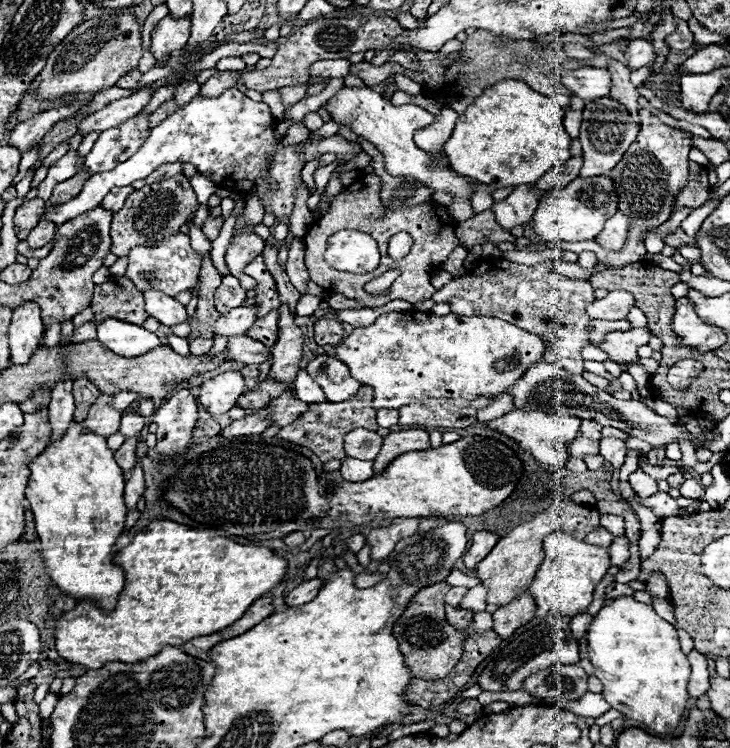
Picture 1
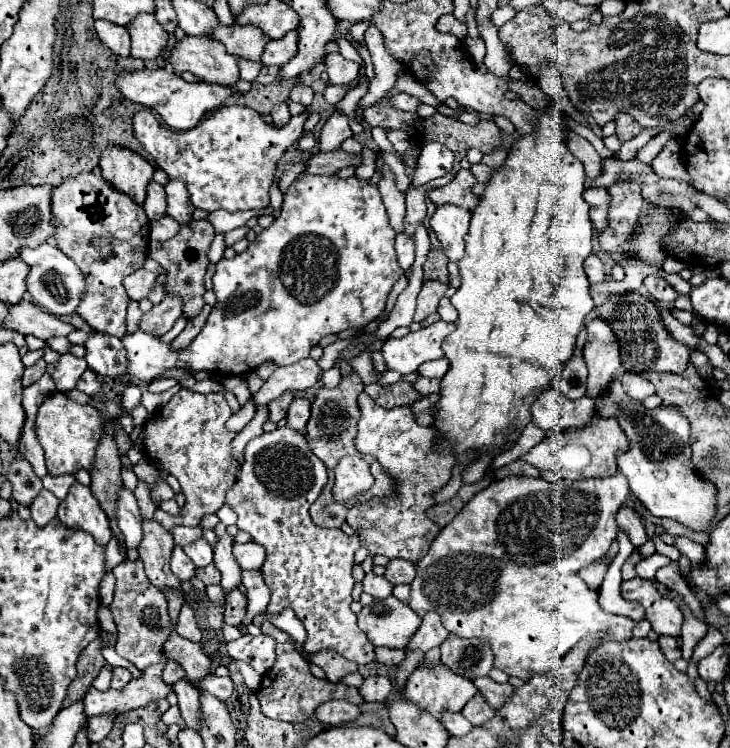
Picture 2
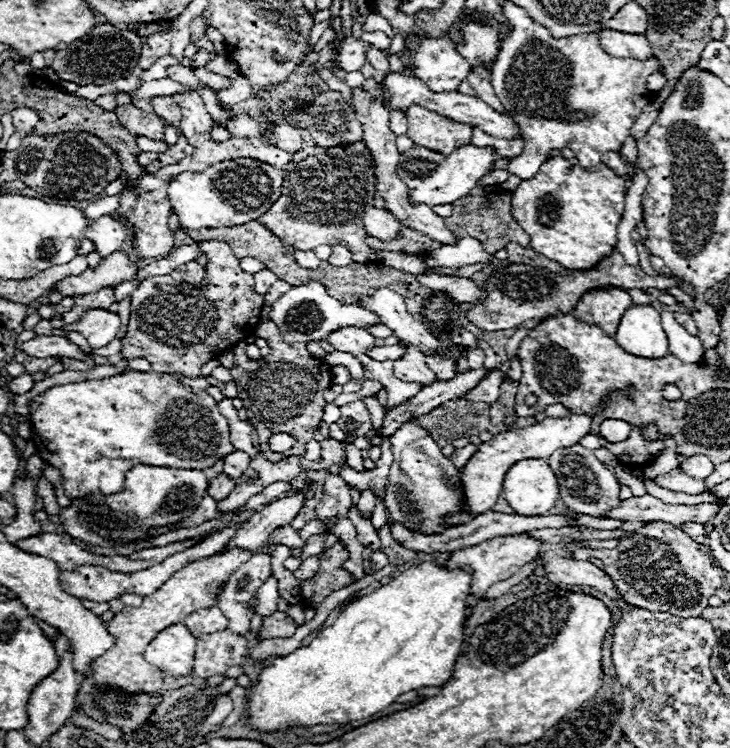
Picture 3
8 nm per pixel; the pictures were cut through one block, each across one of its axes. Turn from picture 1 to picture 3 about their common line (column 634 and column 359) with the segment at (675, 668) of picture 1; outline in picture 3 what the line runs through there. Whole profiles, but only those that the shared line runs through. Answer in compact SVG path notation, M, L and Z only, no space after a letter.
M422 562L418 566L408 568L404 574L398 574L390 584L374 590L372 594L360 598L358 602L352 602L340 614L340 618L332 626L322 628L308 646L300 646L296 652L292 652L292 654L288 654L284 658L276 658L272 666L264 666L262 672L258 674L258 678L248 688L248 724L254 730L260 730L260 732L284 732L288 728L302 728L302 726L316 726L316 724L348 724L352 720L370 718L374 714L386 710L404 692L444 684L452 676L454 662L456 662L456 658L458 658L458 654L462 650L460 646L464 642L464 634L462 632L464 632L464 620L466 620L464 612L466 612L466 598L468 598L468 594L470 594L470 574L466 574L462 570L448 572L444 566L434 564L434 562Z

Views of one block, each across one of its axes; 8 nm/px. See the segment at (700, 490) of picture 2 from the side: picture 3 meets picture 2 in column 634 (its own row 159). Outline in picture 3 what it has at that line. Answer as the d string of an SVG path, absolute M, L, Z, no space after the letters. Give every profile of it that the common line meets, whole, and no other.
M464 144L456 148L450 156L442 156L440 152L416 146L400 156L398 176L406 182L410 190L410 198L416 204L438 206L438 204L454 204L456 200L464 198L472 188L478 186L478 180L488 176L494 168L494 150L492 148L478 148L474 144Z

